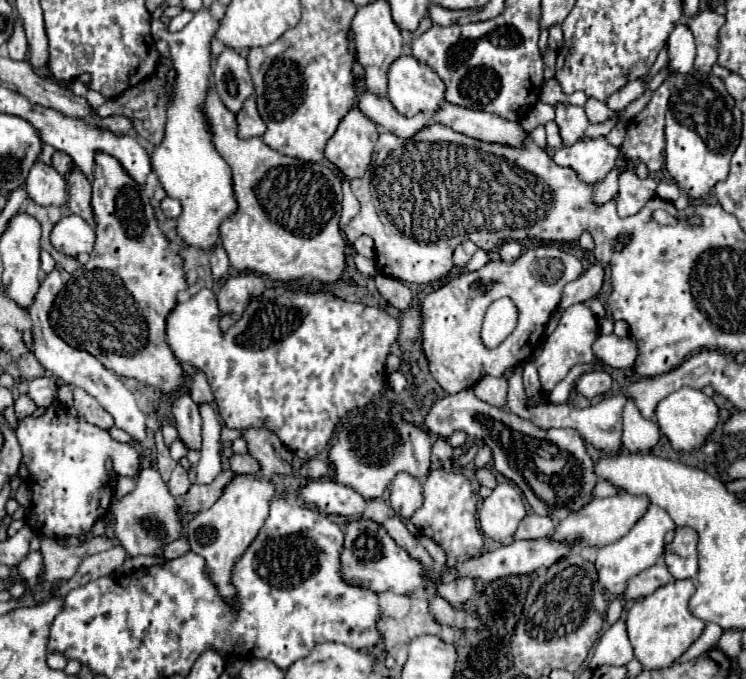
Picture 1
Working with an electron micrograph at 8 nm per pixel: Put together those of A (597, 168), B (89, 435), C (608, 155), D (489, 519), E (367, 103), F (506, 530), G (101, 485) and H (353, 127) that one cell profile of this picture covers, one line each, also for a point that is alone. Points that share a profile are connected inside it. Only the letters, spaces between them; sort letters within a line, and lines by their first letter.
A C
B G
D F
E
H

